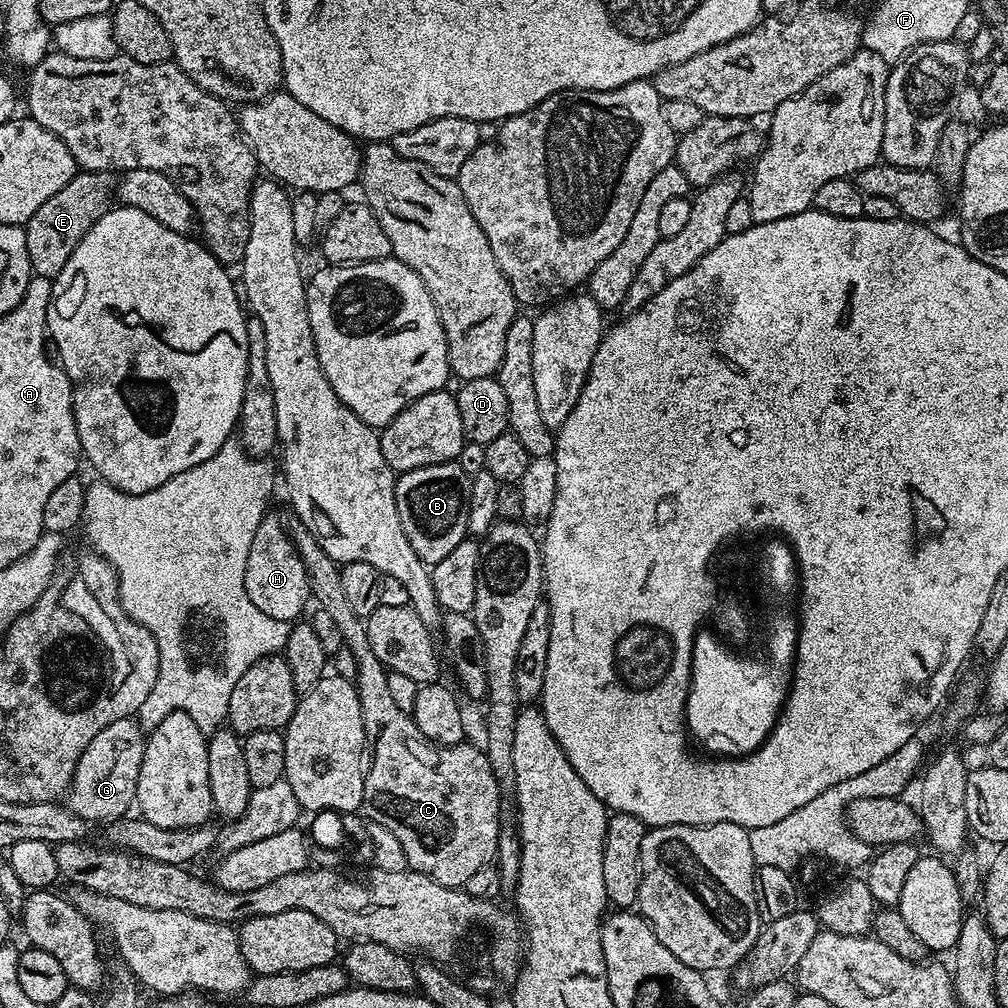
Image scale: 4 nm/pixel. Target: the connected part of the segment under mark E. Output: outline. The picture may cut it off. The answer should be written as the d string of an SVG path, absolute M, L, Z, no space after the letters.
M83 170L77 171L76 176L70 178L70 182L66 182L66 186L62 186L62 190L58 190L58 194L46 198L46 202L42 202L42 206L38 206L38 210L34 210L34 214L27 224L23 225L26 234L26 254L30 254L30 266L33 273L37 276L55 278L62 270L62 266L66 266L66 262L70 262L70 254L74 254L78 242L82 242L82 238L86 238L90 226L94 226L94 222L98 222L98 218L102 218L105 212L109 211L113 200L113 173L86 172Z

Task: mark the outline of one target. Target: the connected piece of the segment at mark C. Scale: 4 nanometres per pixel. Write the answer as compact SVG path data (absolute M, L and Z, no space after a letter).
M293 527L290 535L308 575L309 593L314 597L315 603L324 608L330 618L334 618L338 630L342 630L346 652L356 659L354 683L362 706L364 730L368 734L376 732L376 741L373 744L371 741L370 744L370 763L364 773L362 812L369 816L367 819L371 823L386 826L386 830L390 830L390 834L398 838L411 871L426 874L431 880L447 888L463 889L470 874L489 867L495 861L492 859L495 858L496 847L500 844L500 787L488 761L488 753L483 747L475 748L469 742L437 746L424 737L422 730L418 730L409 713L398 710L394 698L390 698L388 672L384 664L378 662L374 650L370 650L367 623L361 616L354 614L354 609L350 607L346 593L342 590L341 565L326 555L307 528Z

